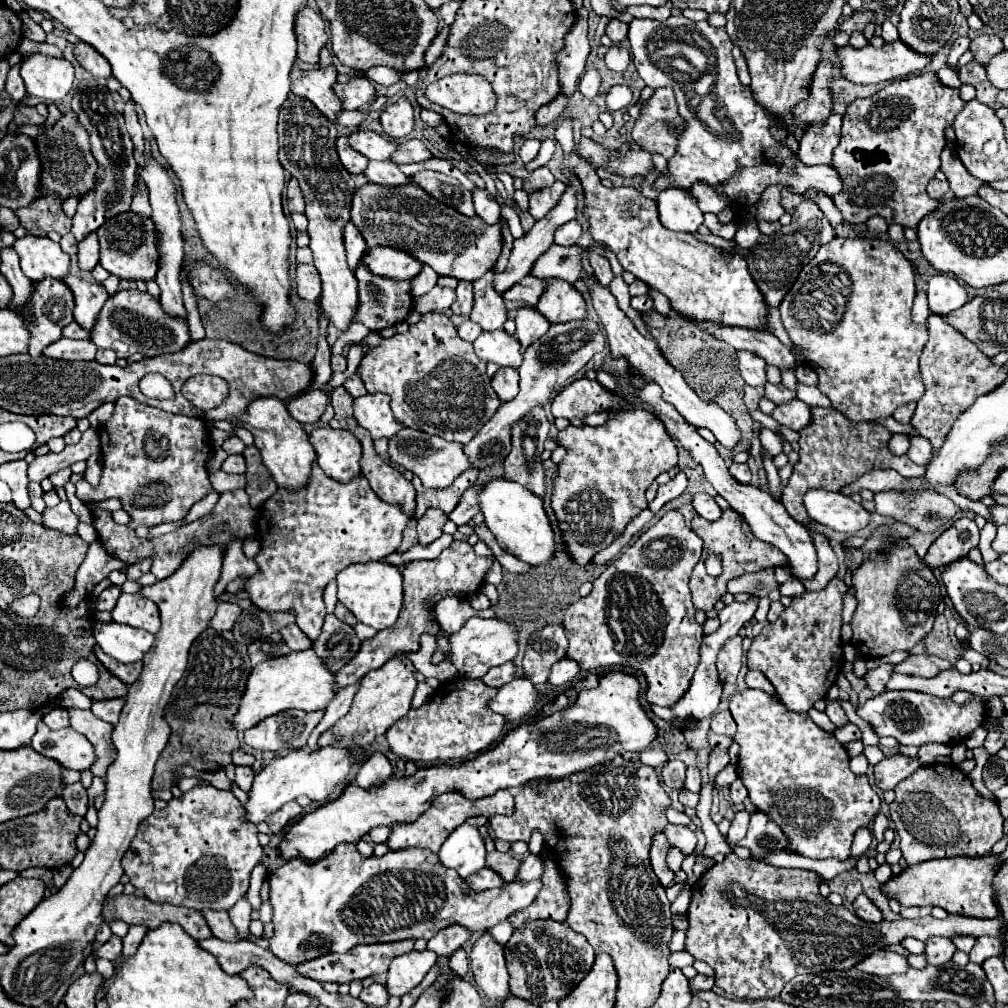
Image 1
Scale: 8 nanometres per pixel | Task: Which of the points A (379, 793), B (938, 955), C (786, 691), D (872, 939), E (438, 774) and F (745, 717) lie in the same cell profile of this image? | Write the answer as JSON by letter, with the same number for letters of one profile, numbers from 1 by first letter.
{"A":1,"B":2,"C":3,"D":4,"E":1,"F":5}

